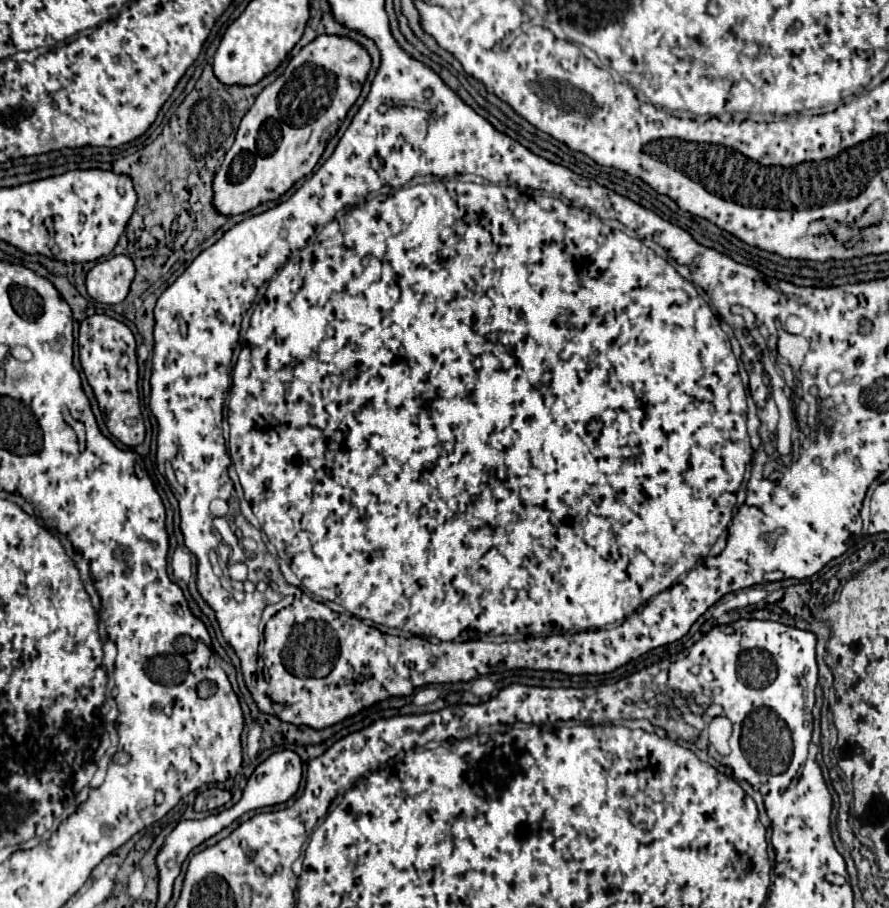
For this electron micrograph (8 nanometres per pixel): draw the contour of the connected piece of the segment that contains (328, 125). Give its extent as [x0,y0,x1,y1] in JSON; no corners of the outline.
[213,35,369,215]

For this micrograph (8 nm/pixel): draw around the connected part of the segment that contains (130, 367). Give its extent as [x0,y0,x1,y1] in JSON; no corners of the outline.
[79,315,145,447]

